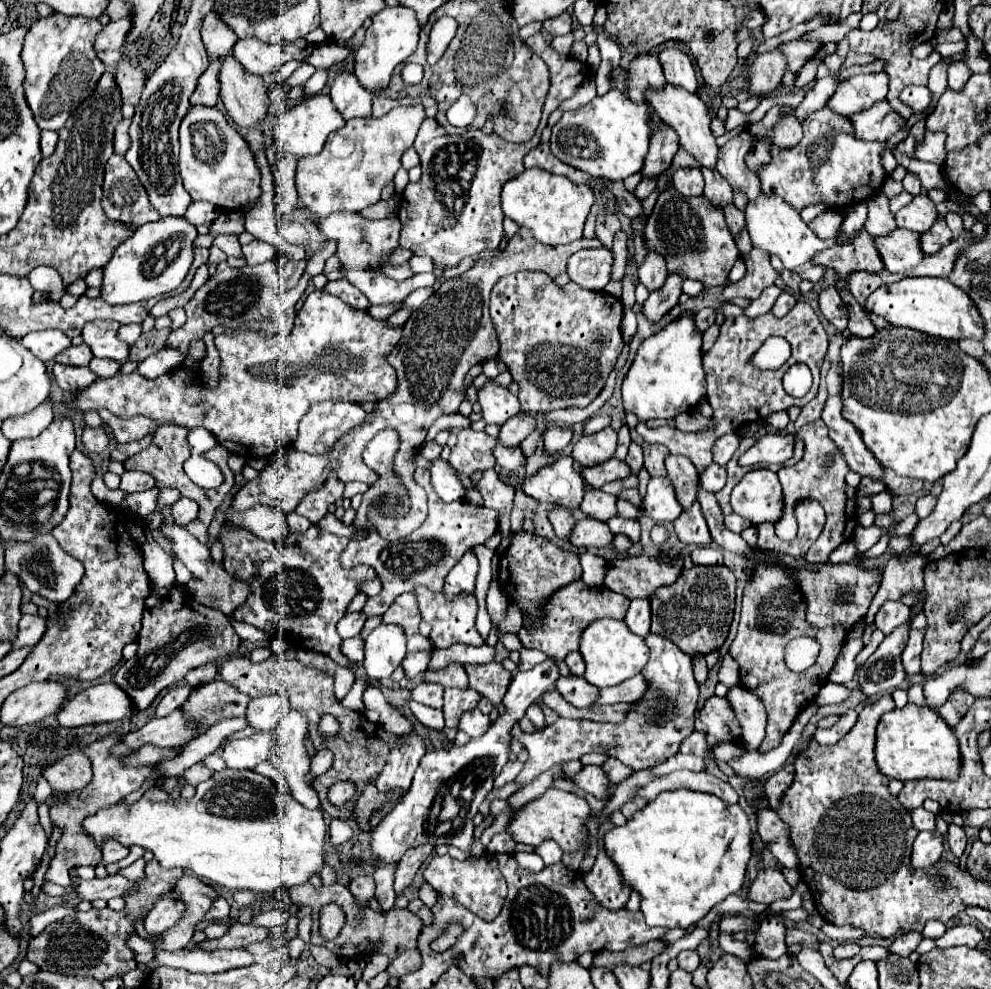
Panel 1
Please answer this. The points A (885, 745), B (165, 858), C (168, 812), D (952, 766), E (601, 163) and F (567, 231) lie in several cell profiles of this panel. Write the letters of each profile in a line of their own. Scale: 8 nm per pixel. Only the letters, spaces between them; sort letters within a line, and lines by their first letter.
A D
B C
E
F

